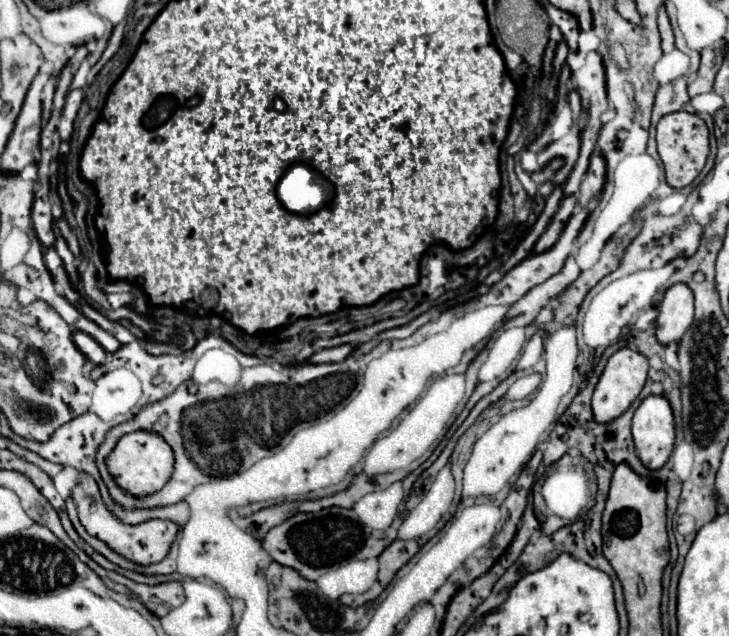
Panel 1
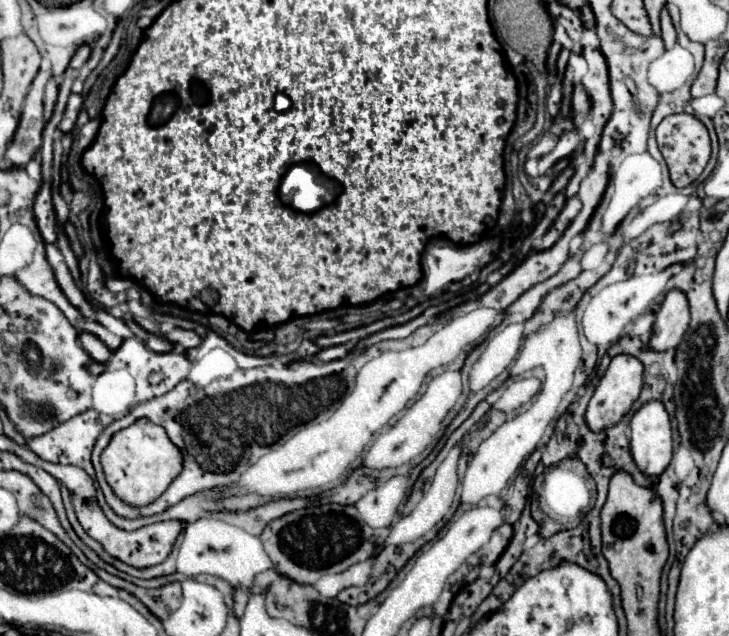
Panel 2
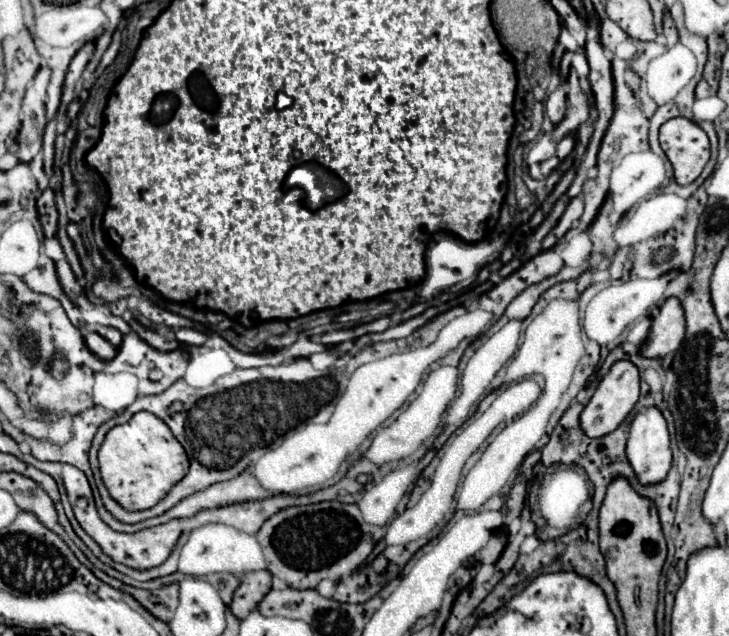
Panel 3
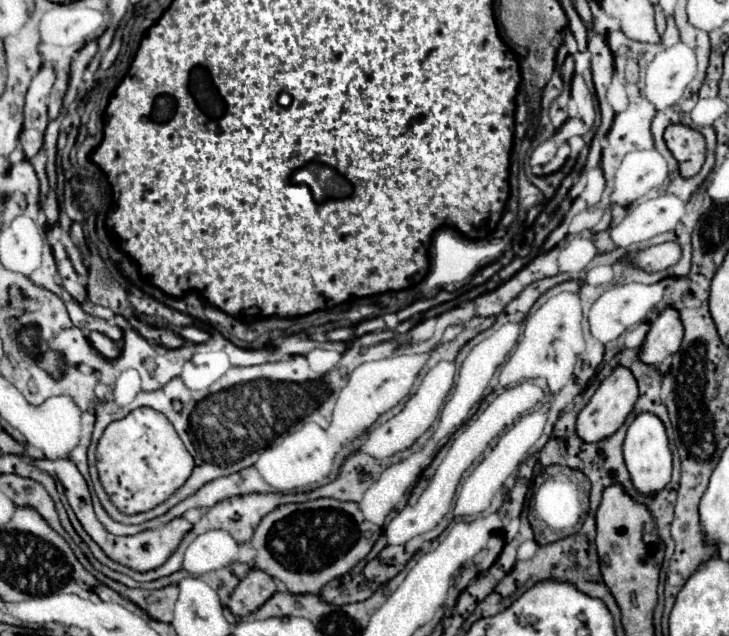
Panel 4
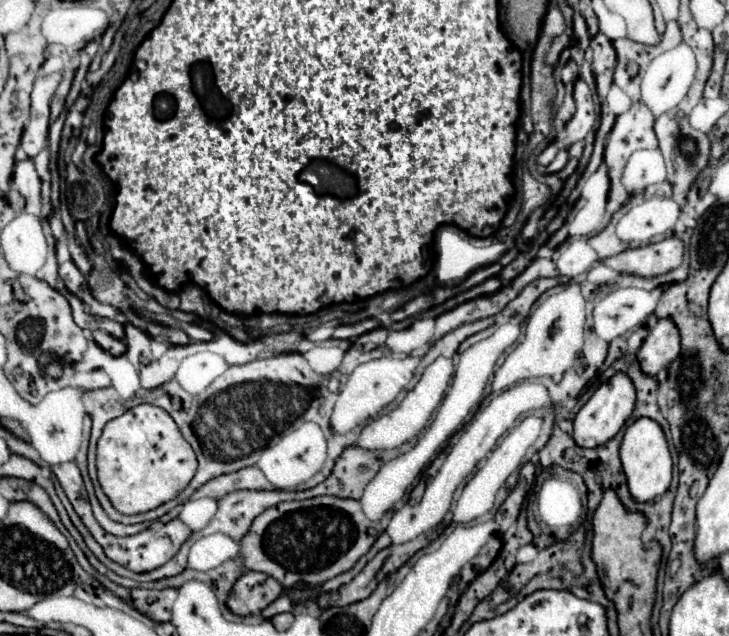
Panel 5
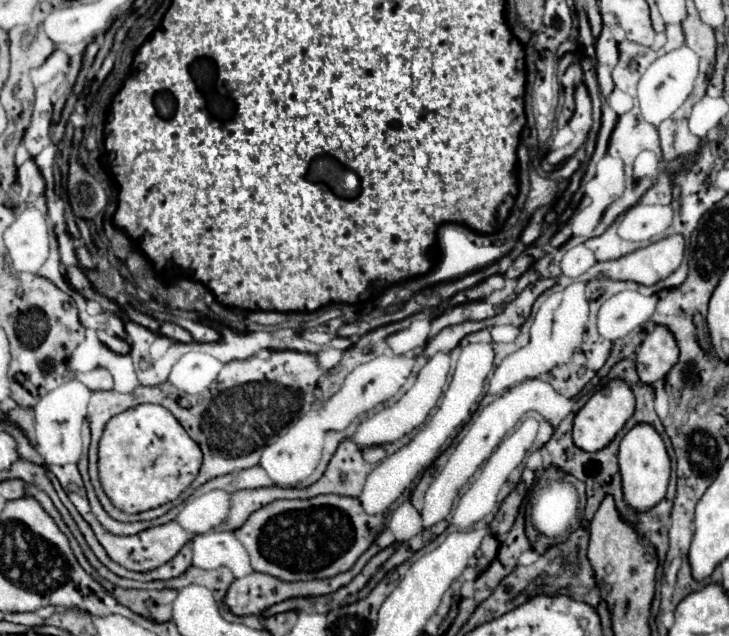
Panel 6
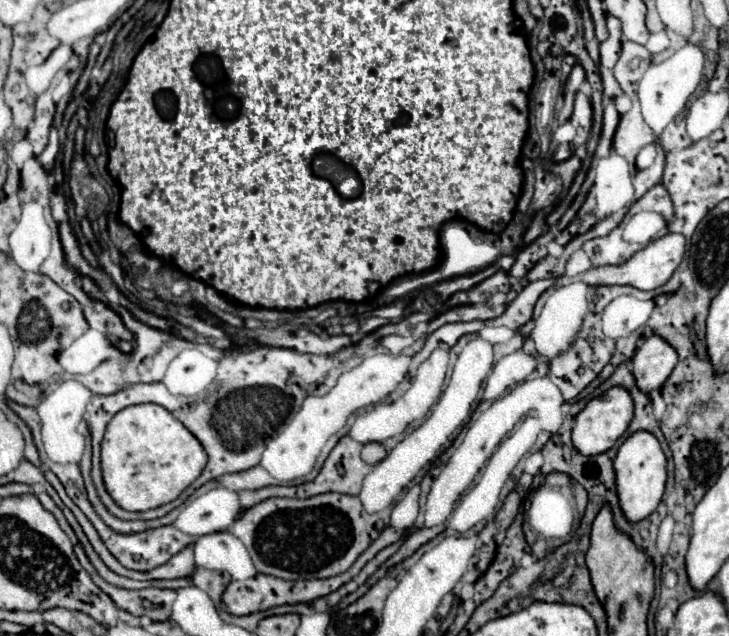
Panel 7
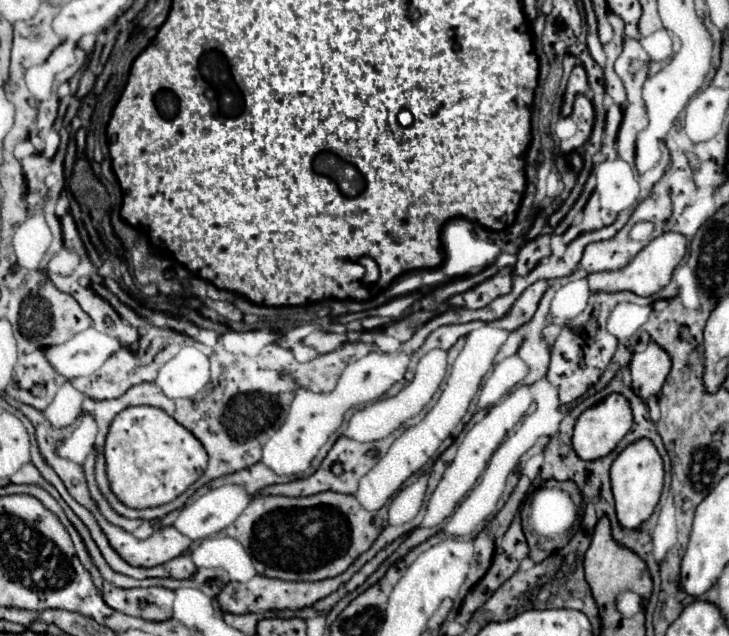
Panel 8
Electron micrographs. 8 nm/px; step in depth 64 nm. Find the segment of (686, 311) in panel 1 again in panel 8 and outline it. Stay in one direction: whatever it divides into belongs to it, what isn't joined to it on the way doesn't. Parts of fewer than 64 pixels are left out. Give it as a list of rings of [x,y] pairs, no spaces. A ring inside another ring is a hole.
[[[648,344],[646,350],[638,352],[630,360],[630,374],[632,374],[632,390],[642,398],[648,400],[656,396],[670,372],[668,354],[658,344]]]

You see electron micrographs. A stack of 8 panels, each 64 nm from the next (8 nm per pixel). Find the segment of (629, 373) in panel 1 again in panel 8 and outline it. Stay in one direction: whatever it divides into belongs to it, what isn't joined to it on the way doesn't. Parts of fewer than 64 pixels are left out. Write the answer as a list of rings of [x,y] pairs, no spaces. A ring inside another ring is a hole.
[[[608,396],[606,400],[602,400],[600,404],[588,408],[576,422],[574,426],[574,436],[572,436],[572,446],[576,450],[576,454],[582,460],[598,460],[608,456],[618,442],[626,436],[626,432],[632,428],[632,412],[628,412],[628,400],[624,400],[624,396]]]

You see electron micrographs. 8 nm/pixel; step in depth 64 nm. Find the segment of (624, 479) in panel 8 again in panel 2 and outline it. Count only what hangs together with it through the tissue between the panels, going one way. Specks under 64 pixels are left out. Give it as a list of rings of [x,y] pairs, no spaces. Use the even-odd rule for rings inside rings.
[[[662,402],[644,404],[630,422],[630,454],[646,476],[660,476],[672,458],[672,428]]]

